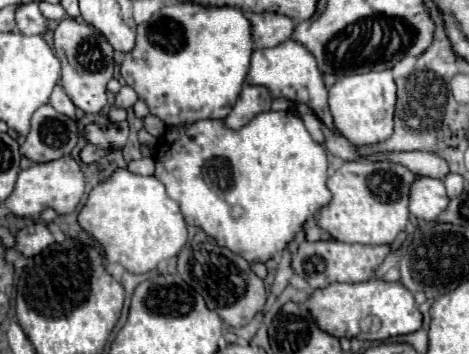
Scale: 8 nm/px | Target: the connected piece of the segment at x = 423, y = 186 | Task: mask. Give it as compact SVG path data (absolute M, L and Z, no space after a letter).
M418 176L410 184L410 212L420 220L434 220L448 204L446 188L442 180L430 176Z

